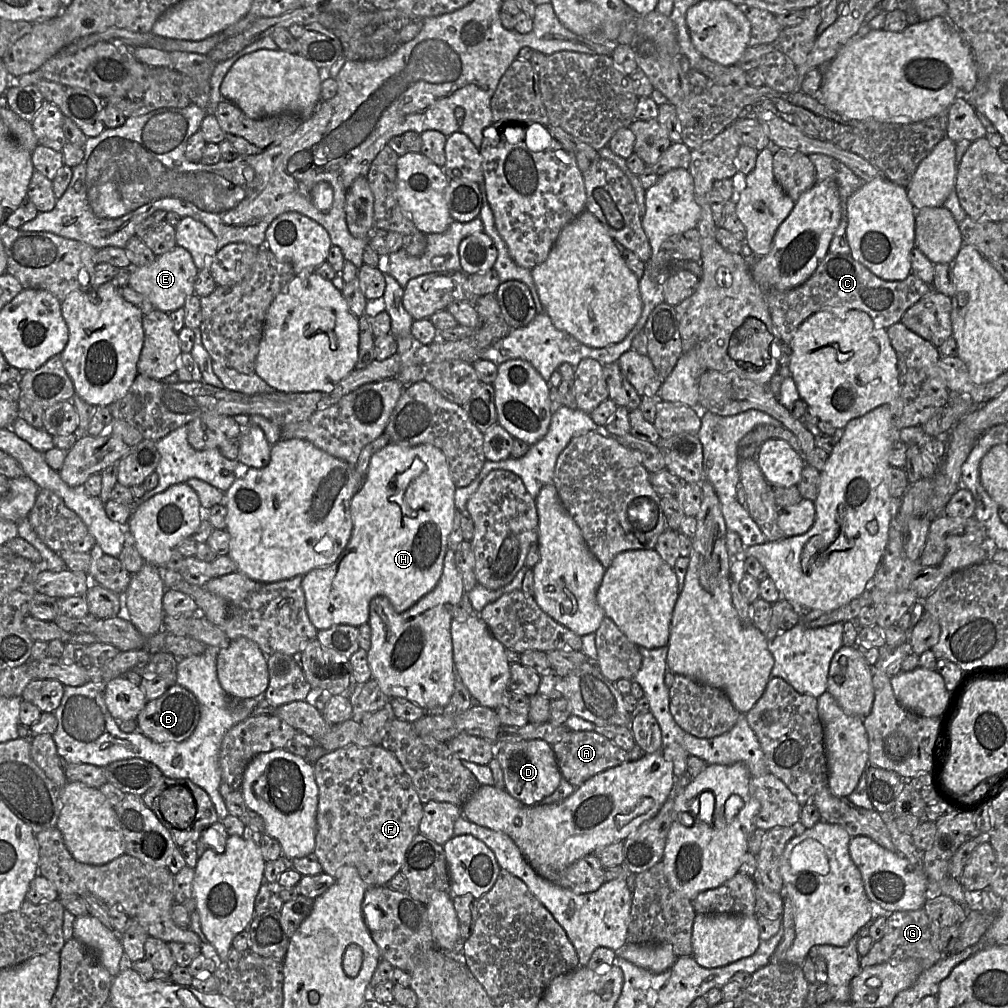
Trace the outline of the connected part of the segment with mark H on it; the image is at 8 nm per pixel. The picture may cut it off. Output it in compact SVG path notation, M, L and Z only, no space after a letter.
M390 442L371 456L363 483L350 502L353 530L346 549L334 563L303 575L307 613L318 631L338 624L359 627L368 623L369 605L376 596L385 596L397 612L405 612L435 588L456 513L456 489L446 456L431 444L402 446Z

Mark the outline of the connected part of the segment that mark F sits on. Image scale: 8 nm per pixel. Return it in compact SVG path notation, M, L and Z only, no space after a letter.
M375 744L368 747L349 745L333 751L329 751L313 764L313 768L315 780L319 788L319 801L316 816L316 843L313 853L317 856L323 868L323 872L335 877L338 869L345 865L350 865L357 868L360 876L370 886L388 886L390 880L401 871L405 859L405 853L410 843L412 842L414 837L418 833L420 833L419 824L423 817L424 804L421 802L411 778L406 773L401 763L394 754L383 748L381 745Z

